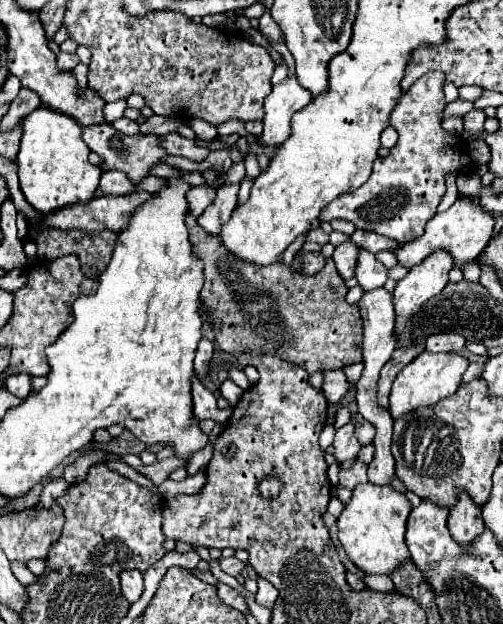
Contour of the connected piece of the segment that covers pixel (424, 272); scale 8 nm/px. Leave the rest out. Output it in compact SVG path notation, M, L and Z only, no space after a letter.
M432 252L426 260L422 260L420 264L416 264L414 268L410 268L410 272L398 282L396 290L394 290L394 308L396 308L396 330L398 330L398 342L400 348L406 348L414 342L418 342L416 338L410 336L410 318L420 310L420 306L436 296L438 292L442 292L442 288L448 284L448 272L454 268L454 258L450 258L450 252Z

